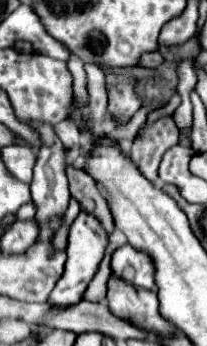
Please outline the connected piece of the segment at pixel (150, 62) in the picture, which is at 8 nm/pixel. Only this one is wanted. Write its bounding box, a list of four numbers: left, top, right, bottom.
[138,52,165,68]

